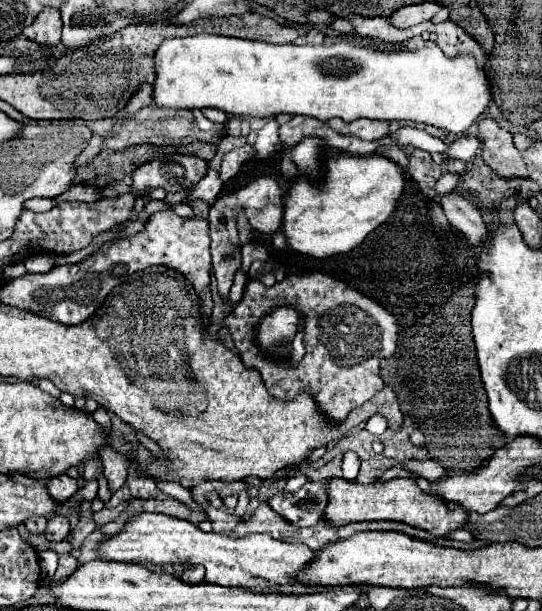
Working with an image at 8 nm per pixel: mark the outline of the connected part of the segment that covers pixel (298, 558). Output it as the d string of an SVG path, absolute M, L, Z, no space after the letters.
M139 514L133 520L127 522L125 530L117 534L115 538L103 542L99 546L101 556L107 556L109 560L115 562L151 562L151 564L203 564L207 574L207 582L217 582L221 586L233 586L233 588L247 588L255 592L277 592L283 586L291 586L297 582L299 572L311 564L317 558L317 552L311 550L305 544L289 544L281 540L273 540L267 534L247 534L243 538L231 538L225 534L215 534L215 532L201 532L195 524L187 520L177 520L165 514Z

